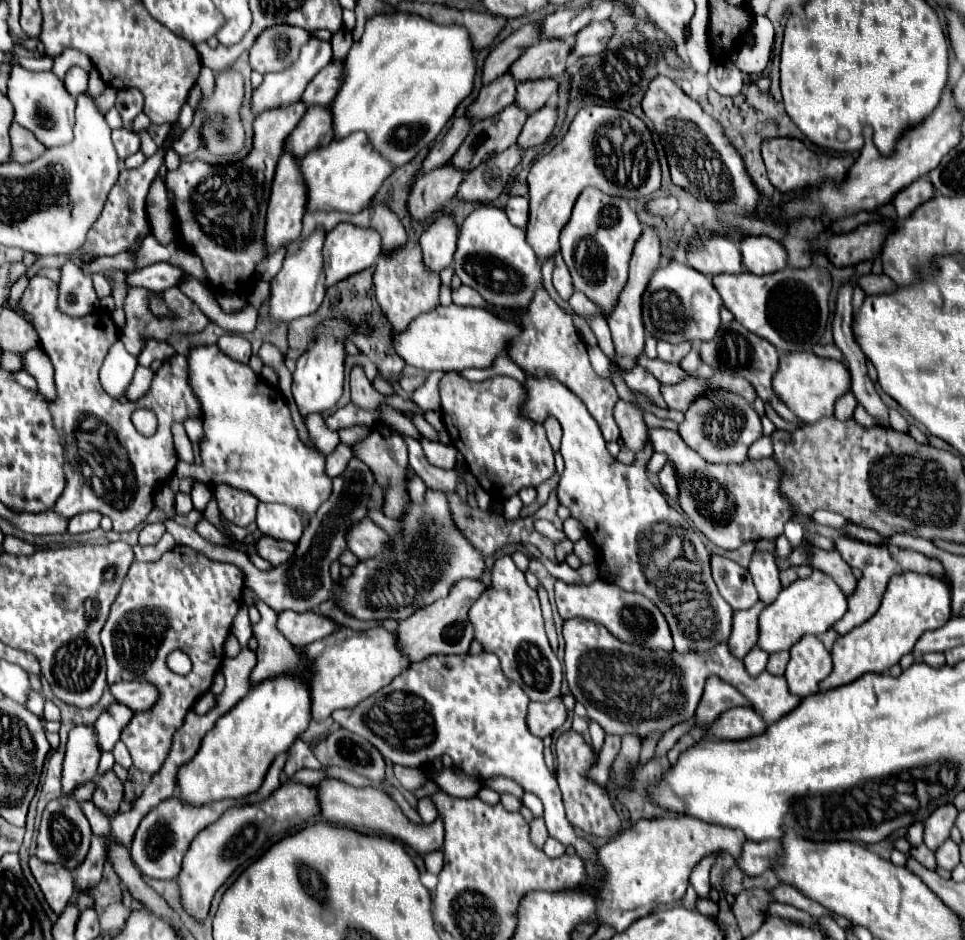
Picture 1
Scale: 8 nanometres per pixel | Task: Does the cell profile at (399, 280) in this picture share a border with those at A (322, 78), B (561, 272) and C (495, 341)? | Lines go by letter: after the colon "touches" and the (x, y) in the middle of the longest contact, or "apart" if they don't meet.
A: apart
B: apart
C: touches (414, 318)

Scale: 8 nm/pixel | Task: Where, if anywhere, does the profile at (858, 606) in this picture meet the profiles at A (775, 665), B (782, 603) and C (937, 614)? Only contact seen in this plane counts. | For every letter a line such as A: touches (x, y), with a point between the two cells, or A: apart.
A: apart
B: touches (844, 612)
C: touches (885, 591)

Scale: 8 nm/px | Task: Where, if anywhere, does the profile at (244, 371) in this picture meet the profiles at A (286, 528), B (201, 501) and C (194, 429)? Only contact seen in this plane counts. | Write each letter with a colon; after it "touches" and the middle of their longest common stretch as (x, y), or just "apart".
A: touches (283, 504)
B: touches (204, 484)
C: touches (204, 432)

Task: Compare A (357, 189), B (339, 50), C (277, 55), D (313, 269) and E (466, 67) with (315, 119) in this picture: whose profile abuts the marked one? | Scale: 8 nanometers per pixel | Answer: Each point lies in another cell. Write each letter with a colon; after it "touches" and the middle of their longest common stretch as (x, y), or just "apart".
A: touches (315, 149)
B: apart
C: apart
D: apart
E: touches (331, 121)

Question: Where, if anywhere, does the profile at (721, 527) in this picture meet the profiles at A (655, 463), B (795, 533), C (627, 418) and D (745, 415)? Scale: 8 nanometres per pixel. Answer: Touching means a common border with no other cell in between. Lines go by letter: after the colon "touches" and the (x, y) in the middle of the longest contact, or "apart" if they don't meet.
A: touches (664, 453)
B: touches (784, 525)
C: touches (648, 435)
D: touches (703, 457)

